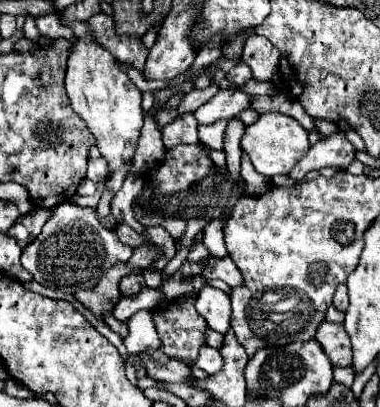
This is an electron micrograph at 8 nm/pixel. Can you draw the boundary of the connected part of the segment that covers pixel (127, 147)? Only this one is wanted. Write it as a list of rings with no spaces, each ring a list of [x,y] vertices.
[[[64,17],[60,21],[62,25],[72,29],[76,39],[68,57],[66,71],[66,91],[70,97],[70,105],[86,121],[88,129],[96,137],[96,145],[100,147],[102,157],[108,159],[110,171],[116,171],[120,165],[128,163],[136,151],[140,129],[144,125],[144,111],[140,107],[142,93],[122,71],[118,59],[94,41],[94,35],[88,31],[86,23],[70,23]]]

